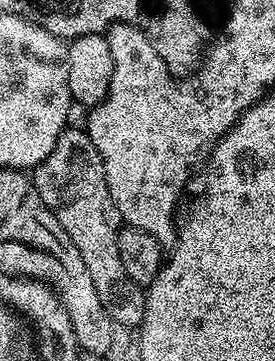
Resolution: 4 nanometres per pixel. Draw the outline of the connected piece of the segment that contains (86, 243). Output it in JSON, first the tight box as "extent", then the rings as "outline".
{"extent":[33,128,147,330],"outline":[[[64,128],[49,156],[33,169],[33,179],[35,189],[41,194],[41,202],[45,202],[45,206],[55,215],[57,222],[61,222],[65,234],[73,238],[73,246],[81,250],[85,270],[89,270],[89,278],[93,278],[93,286],[97,286],[97,298],[101,298],[101,306],[105,306],[105,310],[111,315],[116,325],[123,327],[124,324],[131,330],[138,329],[143,322],[147,297],[144,289],[137,282],[133,282],[132,278],[126,276],[125,266],[122,265],[118,249],[121,209],[113,202],[113,194],[109,194],[101,154],[97,154],[97,146],[93,146],[86,131],[81,128]]]}

